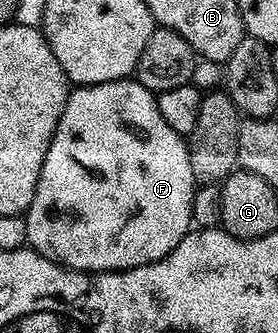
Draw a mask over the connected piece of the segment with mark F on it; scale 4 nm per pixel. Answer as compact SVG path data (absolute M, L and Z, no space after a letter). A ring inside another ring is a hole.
M130 77L119 78L115 82L106 82L96 86L81 86L72 89L67 95L65 112L61 112L61 120L57 124L57 132L53 132L53 140L49 144L49 152L45 152L45 164L41 164L41 176L37 180L37 192L33 192L33 200L26 212L27 241L30 249L36 250L50 262L65 266L69 270L84 272L102 272L104 270L128 270L144 266L150 262L161 260L181 244L181 240L192 229L191 209L197 183L193 176L189 152L184 135L173 132L169 124L165 124L165 116L159 111L158 97L152 91L132 80Z

